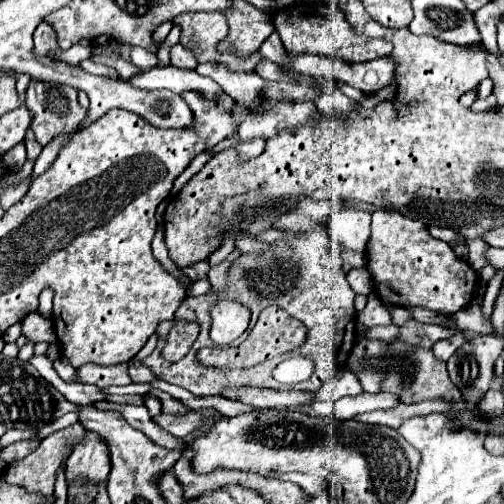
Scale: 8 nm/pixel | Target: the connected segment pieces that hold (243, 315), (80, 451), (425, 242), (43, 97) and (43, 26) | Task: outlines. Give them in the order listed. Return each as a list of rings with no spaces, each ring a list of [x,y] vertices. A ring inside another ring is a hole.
[[[217,299],[211,305],[211,317],[213,317],[213,341],[223,347],[235,341],[247,329],[251,311],[239,301]]]
[[[85,429],[83,439],[67,459],[67,481],[83,475],[91,485],[97,485],[101,479],[107,479],[109,469],[111,461],[107,455],[107,443],[103,443],[95,431]]]
[[[378,210],[371,215],[371,239],[366,251],[367,268],[375,293],[399,307],[421,305],[447,315],[457,313],[473,299],[477,273],[459,259],[445,241],[433,239],[428,227],[397,211]]]
[[[35,79],[27,87],[25,105],[35,117],[31,127],[41,145],[47,145],[59,133],[75,133],[87,115],[77,101],[67,101],[67,87]]]
[[[39,23],[39,27],[35,29],[35,53],[47,55],[53,59],[53,53],[57,49],[59,49],[59,45],[55,39],[55,31],[47,23]]]

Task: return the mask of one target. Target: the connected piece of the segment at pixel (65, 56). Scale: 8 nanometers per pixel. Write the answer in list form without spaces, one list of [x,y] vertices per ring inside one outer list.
[[[79,44],[72,46],[68,50],[61,50],[58,57],[71,64],[79,65],[81,61],[89,59],[93,56],[93,48],[91,46],[81,46]]]

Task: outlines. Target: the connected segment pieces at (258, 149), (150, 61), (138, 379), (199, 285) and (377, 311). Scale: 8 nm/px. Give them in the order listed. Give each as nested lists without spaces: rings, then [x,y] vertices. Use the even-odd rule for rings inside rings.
[[[251,139],[251,141],[245,141],[245,143],[239,143],[237,145],[239,159],[257,157],[257,155],[263,153],[263,149],[265,149],[265,139]]]
[[[131,47],[129,61],[133,65],[137,65],[139,69],[147,71],[147,69],[151,69],[157,63],[157,55],[153,55],[153,53],[149,53],[147,49],[141,49],[141,47]]]
[[[133,360],[129,361],[129,375],[133,383],[148,383],[157,379],[148,367],[136,364]]]
[[[206,278],[194,281],[186,293],[186,297],[204,295],[209,291],[210,287],[211,284]]]
[[[369,293],[369,301],[363,311],[357,313],[357,321],[365,327],[375,325],[391,325],[391,315],[385,311],[385,307],[379,303],[379,297],[375,293]]]

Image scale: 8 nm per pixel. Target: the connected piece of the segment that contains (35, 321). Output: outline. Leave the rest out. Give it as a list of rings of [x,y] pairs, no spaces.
[[[31,313],[23,319],[23,335],[31,339],[33,343],[37,341],[55,343],[57,341],[53,322],[50,319],[43,319],[39,313]]]

